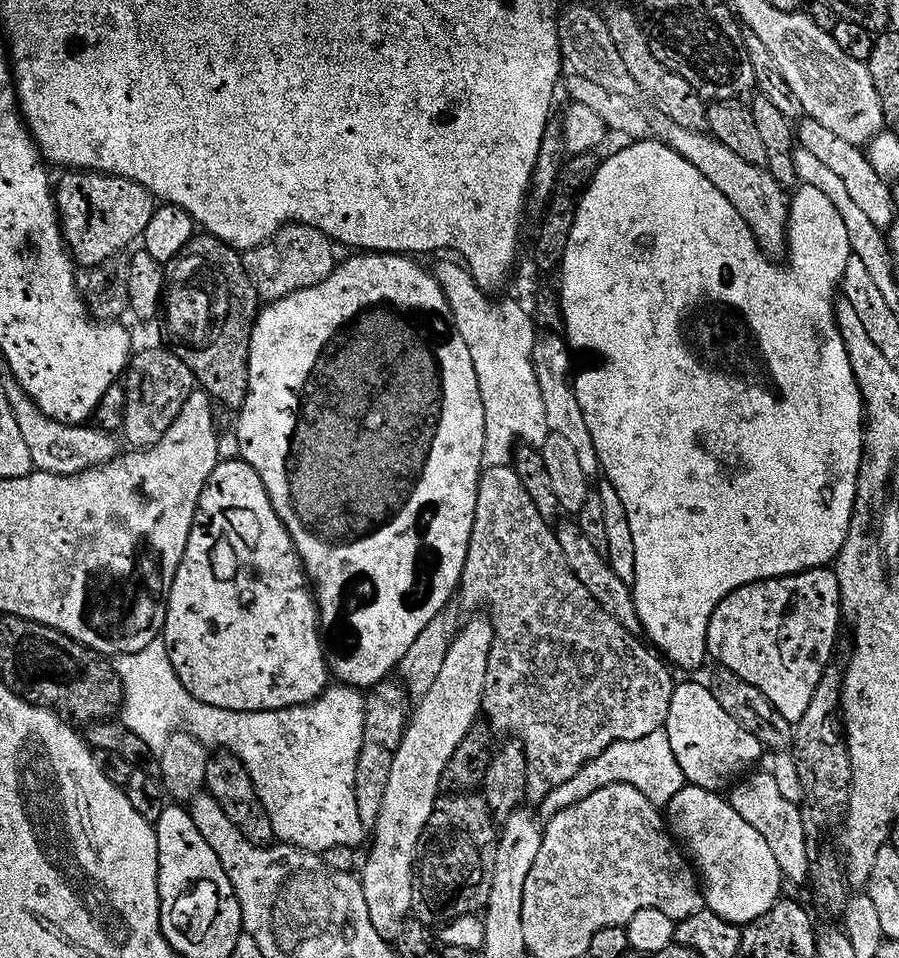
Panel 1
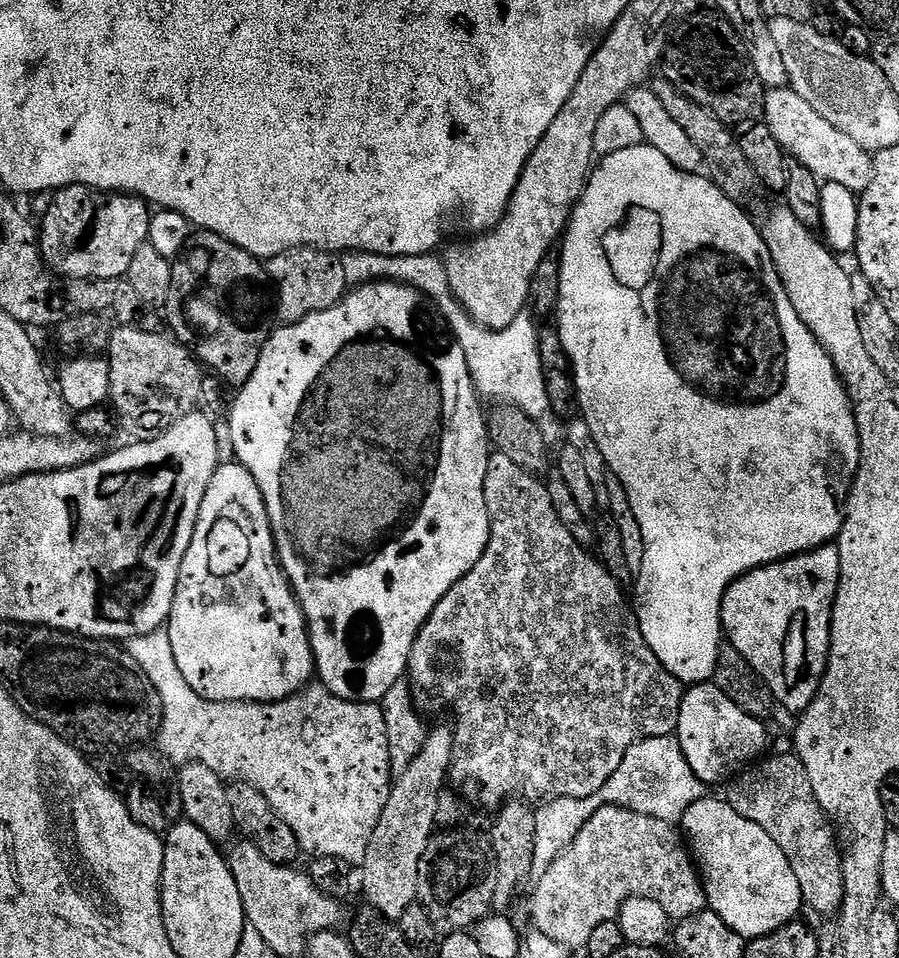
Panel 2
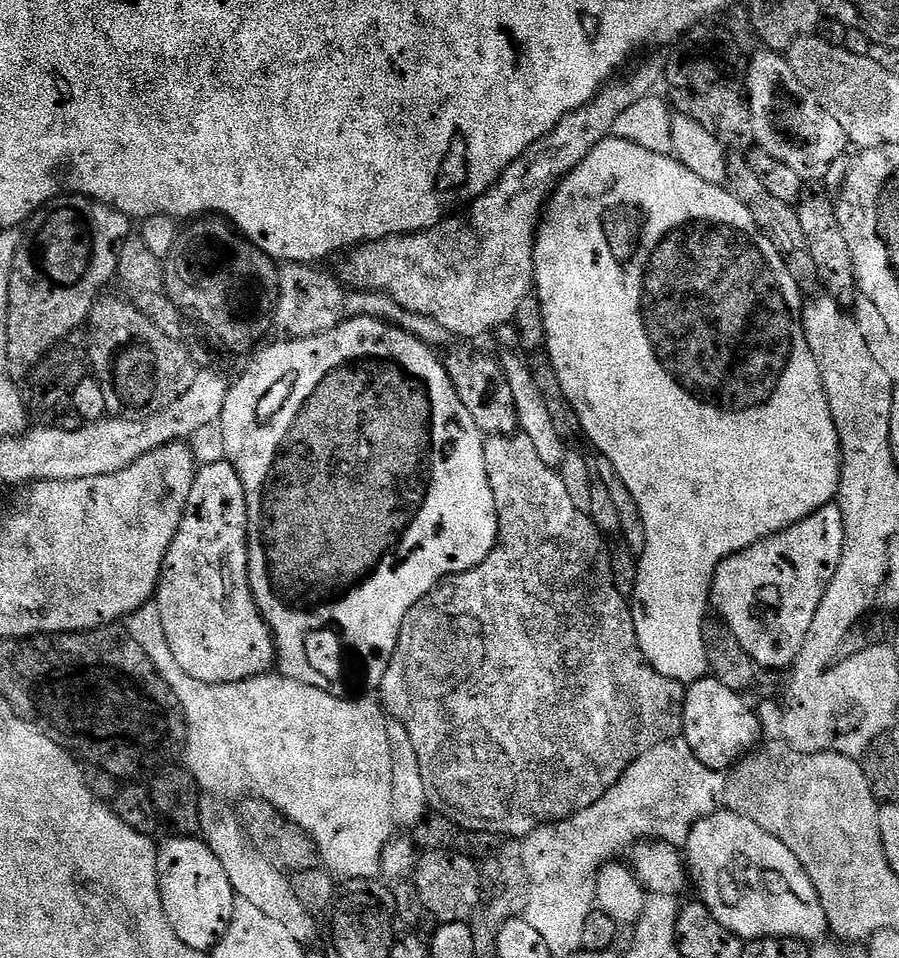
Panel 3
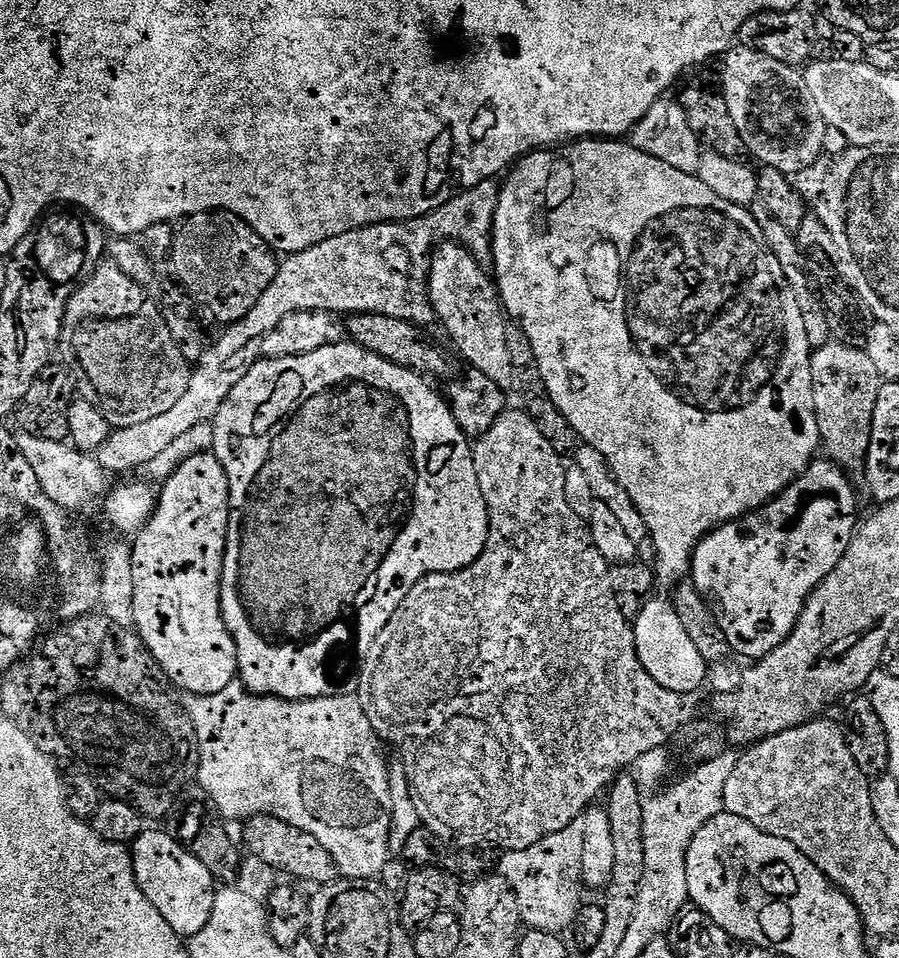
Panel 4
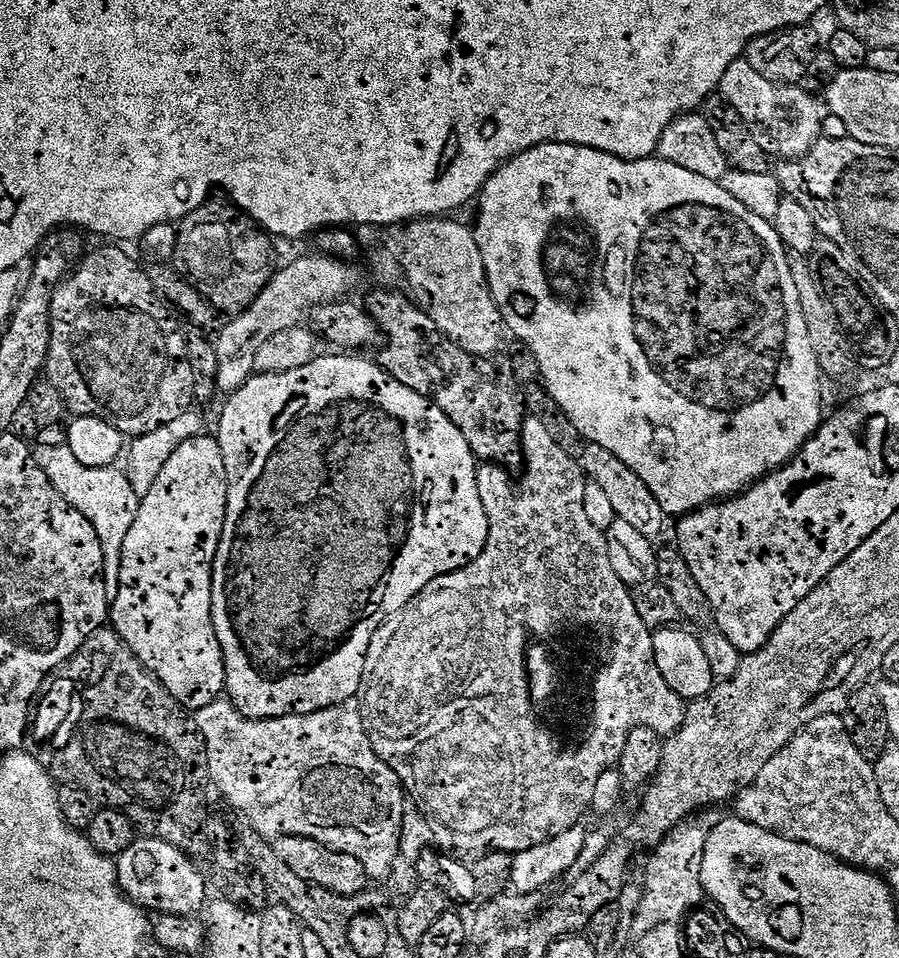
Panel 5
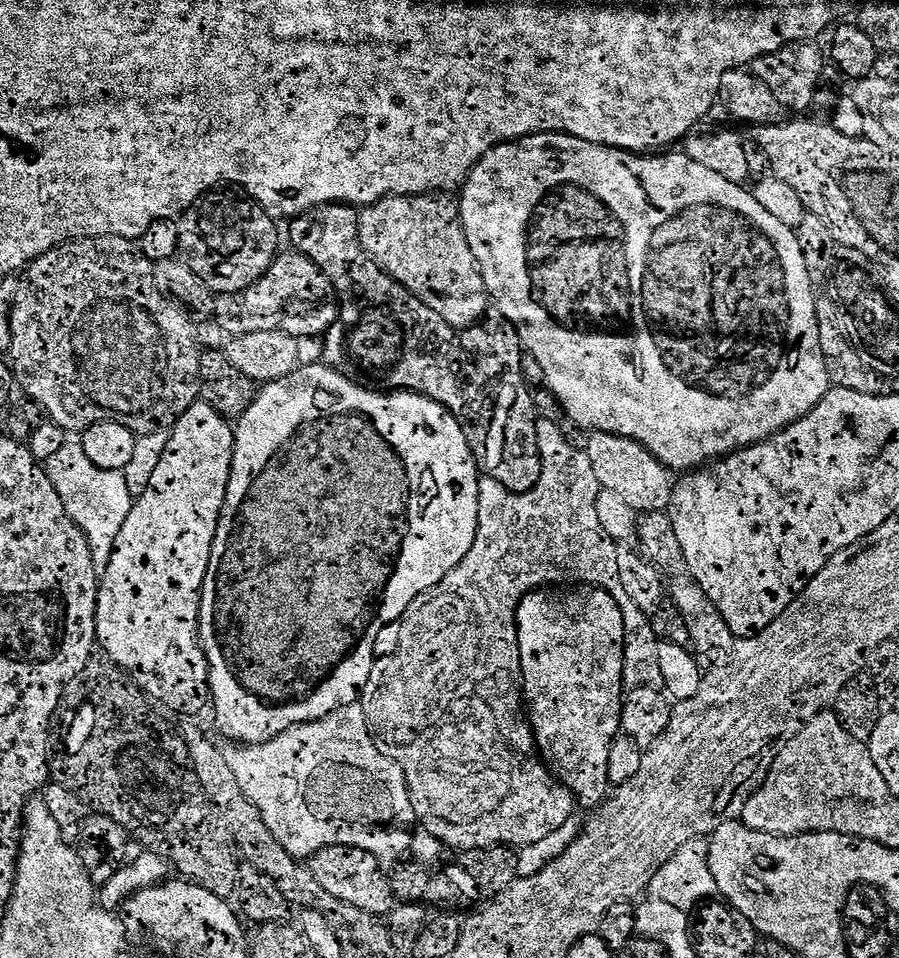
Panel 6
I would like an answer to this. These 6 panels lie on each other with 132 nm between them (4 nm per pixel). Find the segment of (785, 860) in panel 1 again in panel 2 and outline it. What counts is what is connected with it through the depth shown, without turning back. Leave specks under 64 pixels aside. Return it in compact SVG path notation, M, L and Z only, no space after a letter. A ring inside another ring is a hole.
M792 754L773 755L769 760L761 759L745 767L727 785L726 803L742 814L742 818L750 818L750 822L762 826L762 830L778 842L782 854L786 854L790 862L790 870L794 870L799 899L803 903L805 900L816 912L835 913L843 902L837 837L820 809L820 801L806 787L800 761Z

